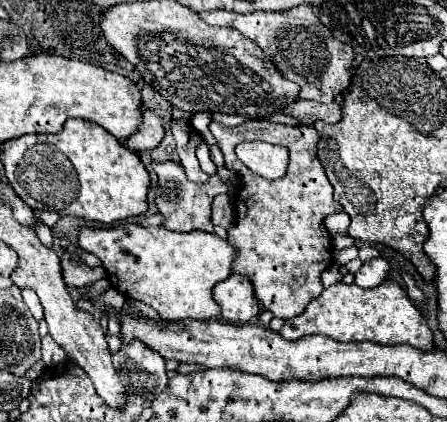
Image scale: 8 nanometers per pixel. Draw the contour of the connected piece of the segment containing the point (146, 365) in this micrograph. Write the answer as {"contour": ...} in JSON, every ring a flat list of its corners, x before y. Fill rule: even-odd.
{"contour":[[142,343,124,345,112,355,112,363,126,391,144,399,156,397,168,383,164,357]]}

